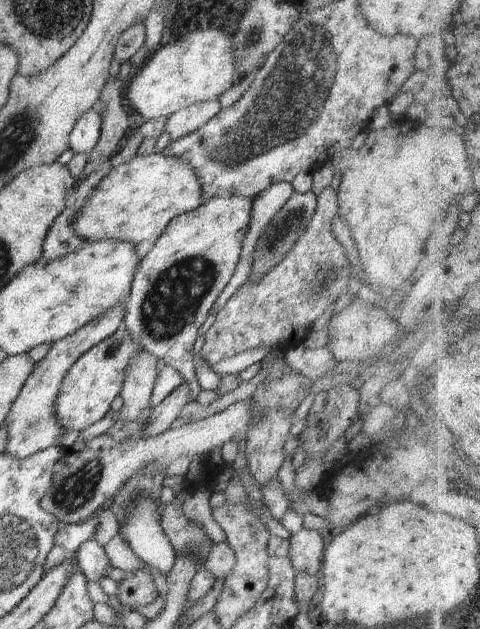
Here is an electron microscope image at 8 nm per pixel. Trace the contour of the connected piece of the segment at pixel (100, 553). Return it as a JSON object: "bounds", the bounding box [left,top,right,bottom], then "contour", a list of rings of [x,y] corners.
{"bounds":[77,539,113,583],"contour":[[[89,539],[83,543],[77,552],[78,567],[88,581],[99,583],[102,578],[109,577],[109,572],[113,568],[105,549],[99,546],[95,539]]]}

